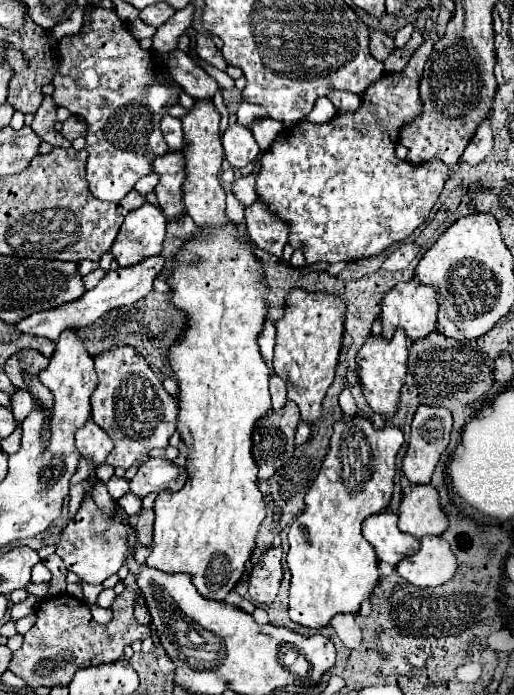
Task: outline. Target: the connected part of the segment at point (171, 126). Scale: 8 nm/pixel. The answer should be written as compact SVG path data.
M164 115L164 119L162 119L162 133L164 133L164 139L166 139L170 151L182 151L186 147L186 139L184 139L184 133L182 133L180 119Z

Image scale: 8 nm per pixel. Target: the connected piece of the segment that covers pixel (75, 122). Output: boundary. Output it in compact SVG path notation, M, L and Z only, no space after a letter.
M70 115L64 123L62 123L62 137L66 137L68 141L74 141L76 137L84 137L86 135L86 123L82 117L78 115Z

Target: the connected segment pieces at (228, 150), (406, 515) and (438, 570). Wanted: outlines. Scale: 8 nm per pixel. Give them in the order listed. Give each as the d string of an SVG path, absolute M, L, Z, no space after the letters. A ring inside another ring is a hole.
M234 123L226 129L222 135L222 147L224 147L224 157L234 169L242 169L248 163L252 163L258 155L258 143L252 137L252 131Z
M412 485L412 491L400 503L398 527L416 539L442 535L448 529L448 515L440 507L434 485Z
M442 537L422 539L420 545L420 551L398 563L396 571L418 587L438 587L450 581L458 567L450 545Z

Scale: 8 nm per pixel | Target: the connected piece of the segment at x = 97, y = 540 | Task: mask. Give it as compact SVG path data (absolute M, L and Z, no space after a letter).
M90 493L84 495L84 501L78 509L78 513L68 521L68 525L62 529L56 553L64 561L66 569L76 573L84 583L104 583L110 575L118 573L118 569L124 565L128 557L128 531L126 525L102 511L98 511L94 499Z

